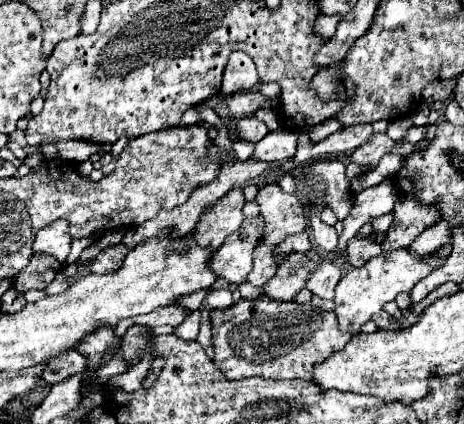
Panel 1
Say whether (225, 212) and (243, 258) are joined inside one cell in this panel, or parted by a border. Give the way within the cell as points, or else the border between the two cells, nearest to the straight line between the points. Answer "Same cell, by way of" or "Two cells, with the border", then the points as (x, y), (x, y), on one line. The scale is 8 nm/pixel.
Two cells, with the border (212, 251), (220, 248), (225, 243), (225, 240), (241, 227), (244, 219)

